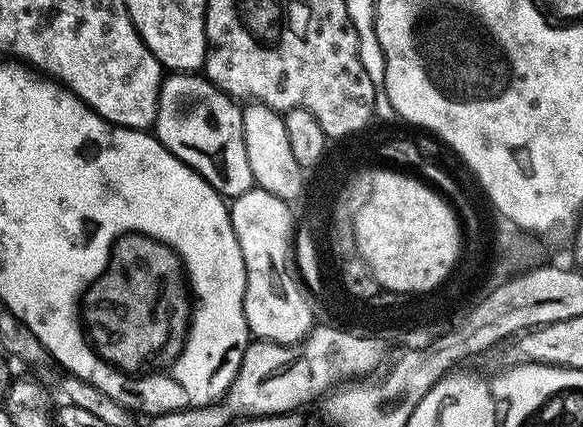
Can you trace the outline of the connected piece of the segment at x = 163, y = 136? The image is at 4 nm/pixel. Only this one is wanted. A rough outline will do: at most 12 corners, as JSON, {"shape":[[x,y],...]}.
{"shape":[[160,84],[154,133],[231,200],[254,186],[237,99]]}

